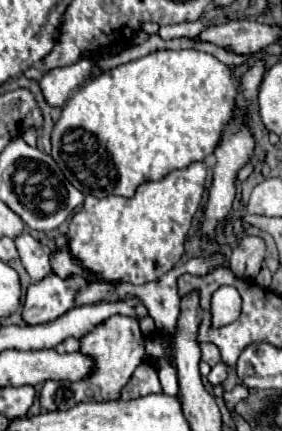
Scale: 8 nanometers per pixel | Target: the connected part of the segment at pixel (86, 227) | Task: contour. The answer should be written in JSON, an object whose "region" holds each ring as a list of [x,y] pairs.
{"region":[[[193,162],[191,166],[183,168],[183,170],[173,170],[171,174],[167,174],[165,178],[161,178],[159,182],[143,182],[135,196],[133,198],[121,198],[121,196],[105,196],[105,198],[95,198],[95,196],[85,196],[85,202],[83,202],[83,208],[75,214],[75,218],[71,218],[69,222],[69,252],[73,258],[77,258],[81,262],[81,266],[91,272],[91,274],[97,274],[99,278],[105,278],[105,280],[123,280],[123,282],[131,282],[131,284],[147,284],[151,280],[157,280],[161,278],[165,272],[169,272],[177,262],[179,258],[183,256],[183,244],[185,244],[185,236],[189,232],[189,226],[191,226],[191,218],[193,214],[197,212],[199,208],[199,202],[201,202],[201,196],[203,196],[203,190],[205,190],[205,180],[207,180],[207,166],[203,162]]]}

